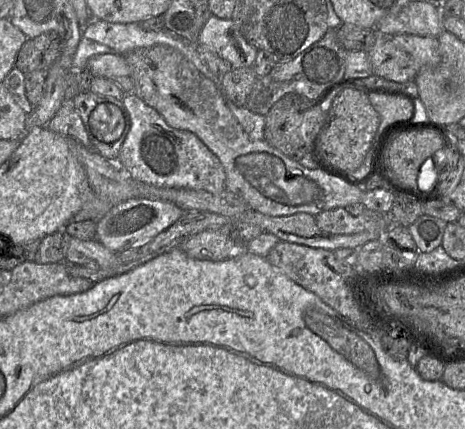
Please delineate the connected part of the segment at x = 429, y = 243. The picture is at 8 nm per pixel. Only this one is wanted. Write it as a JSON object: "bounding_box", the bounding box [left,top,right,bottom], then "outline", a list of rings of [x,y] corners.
{"bounding_box":[408,214,448,252],"outline":[[[423,214],[408,228],[419,252],[431,252],[442,244],[448,222]]]}

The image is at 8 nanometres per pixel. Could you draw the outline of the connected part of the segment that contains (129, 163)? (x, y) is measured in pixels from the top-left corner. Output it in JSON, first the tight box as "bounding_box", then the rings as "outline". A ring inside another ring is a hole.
{"bounding_box":[117,93,226,193],"outline":[[[126,93],[122,103],[129,116],[129,131],[117,159],[123,171],[134,180],[155,187],[188,188],[210,193],[225,190],[226,173],[220,160],[194,133],[171,127],[134,93]]]}

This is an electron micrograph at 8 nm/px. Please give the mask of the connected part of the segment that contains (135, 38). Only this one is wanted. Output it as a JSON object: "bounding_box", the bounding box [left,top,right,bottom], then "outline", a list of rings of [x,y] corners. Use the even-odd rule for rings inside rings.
{"bounding_box":[82,20,221,89],"outline":[[[91,20],[82,31],[82,37],[108,46],[116,54],[125,54],[134,49],[154,45],[167,45],[184,55],[208,79],[220,89],[221,78],[209,70],[200,58],[197,46],[184,42],[167,30],[147,31],[139,23],[110,23],[102,20]]]}

